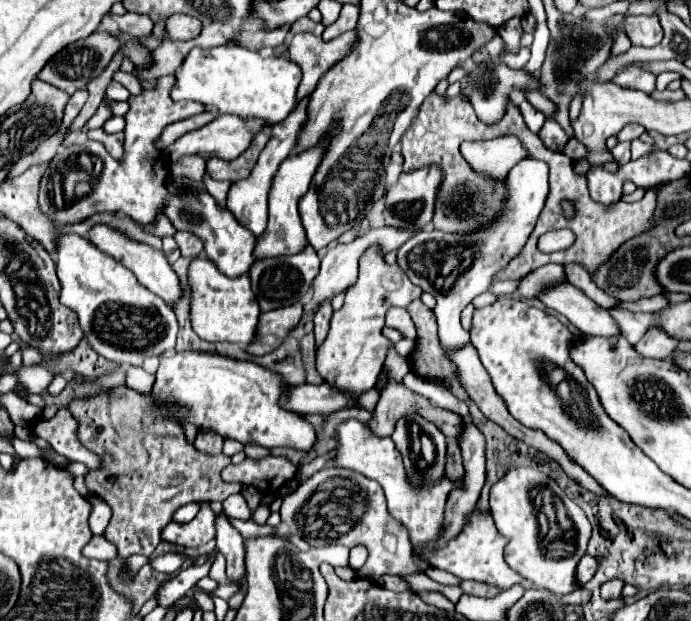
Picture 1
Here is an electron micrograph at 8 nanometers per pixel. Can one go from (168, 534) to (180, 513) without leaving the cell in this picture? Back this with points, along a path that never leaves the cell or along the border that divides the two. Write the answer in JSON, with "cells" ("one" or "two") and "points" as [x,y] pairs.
{"cells":"two","points":[[172,523],[177,523],[178,525],[187,524],[187,522],[190,522],[197,516],[201,504]]}

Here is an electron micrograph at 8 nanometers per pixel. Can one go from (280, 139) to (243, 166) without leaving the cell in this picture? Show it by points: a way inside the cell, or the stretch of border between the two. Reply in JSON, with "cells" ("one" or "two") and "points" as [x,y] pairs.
{"cells":"two","points":[[232,183],[249,176],[265,144],[269,141],[269,130]]}

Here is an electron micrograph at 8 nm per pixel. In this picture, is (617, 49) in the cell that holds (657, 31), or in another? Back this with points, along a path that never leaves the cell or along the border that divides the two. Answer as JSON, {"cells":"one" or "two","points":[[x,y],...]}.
{"cells":"two","points":[[617,31],[618,29],[623,27],[623,29],[626,31],[627,36],[630,38],[632,45]]}

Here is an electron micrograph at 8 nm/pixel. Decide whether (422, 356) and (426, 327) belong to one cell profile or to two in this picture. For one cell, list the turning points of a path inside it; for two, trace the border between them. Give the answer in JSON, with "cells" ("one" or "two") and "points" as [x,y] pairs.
{"cells":"one","points":[[424,342]]}

